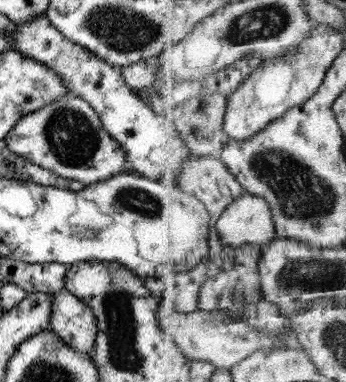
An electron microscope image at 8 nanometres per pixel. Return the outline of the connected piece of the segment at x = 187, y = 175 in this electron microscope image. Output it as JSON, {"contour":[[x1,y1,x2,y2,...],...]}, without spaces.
{"contour":[[190,156,185,161,176,182,184,192,193,195,207,206,211,214,210,236,214,236,214,230,217,229,217,222,222,213,246,192,242,183,235,174,232,174,224,160,217,156]]}

